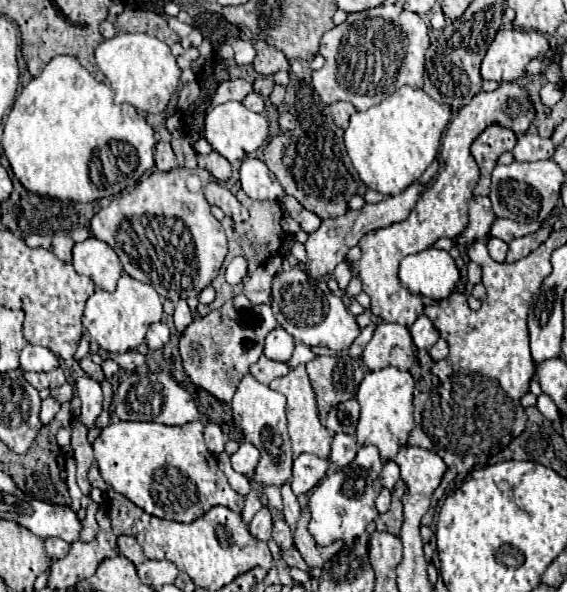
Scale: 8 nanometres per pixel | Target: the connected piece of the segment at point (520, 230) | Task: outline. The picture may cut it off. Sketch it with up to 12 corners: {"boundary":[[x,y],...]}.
{"boundary":[[494,219],[490,237],[506,243],[538,231],[543,223],[528,225]]}

